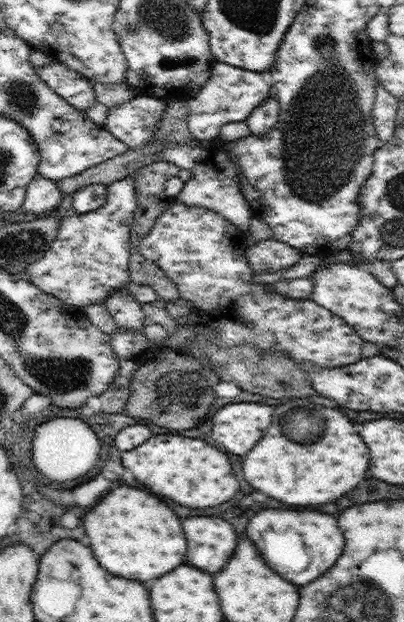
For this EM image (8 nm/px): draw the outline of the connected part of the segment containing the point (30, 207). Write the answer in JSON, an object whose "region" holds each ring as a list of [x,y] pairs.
{"region":[[[37,176],[27,185],[21,209],[31,217],[42,216],[57,210],[62,196],[58,181]]]}

